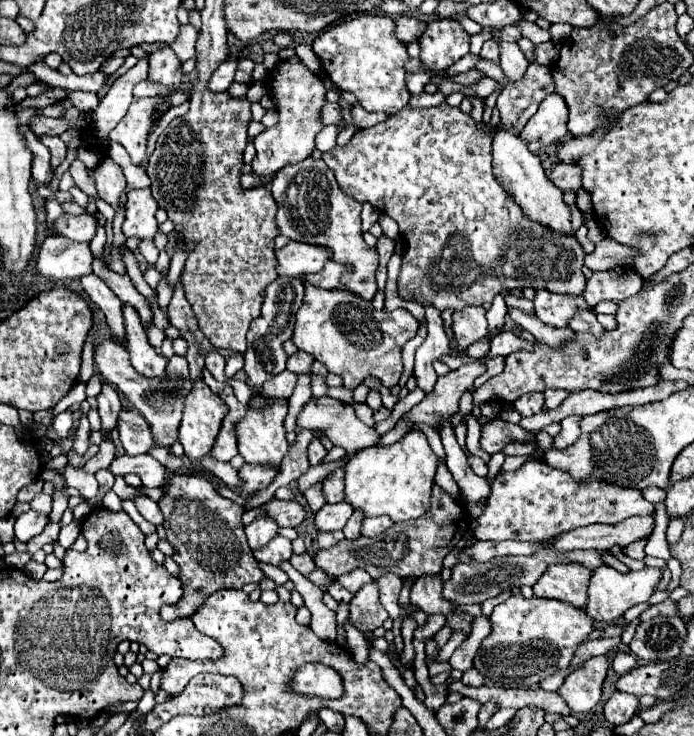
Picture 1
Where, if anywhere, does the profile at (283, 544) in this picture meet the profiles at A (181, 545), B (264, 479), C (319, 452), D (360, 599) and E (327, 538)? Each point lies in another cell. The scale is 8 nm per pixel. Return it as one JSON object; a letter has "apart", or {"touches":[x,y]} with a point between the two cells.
{"A":{"touches":[254,557]},"B":"apart","C":"apart","D":"apart","E":"apart"}

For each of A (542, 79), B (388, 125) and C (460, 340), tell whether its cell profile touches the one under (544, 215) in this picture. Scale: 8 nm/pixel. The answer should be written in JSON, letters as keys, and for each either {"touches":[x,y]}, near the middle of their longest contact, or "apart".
{"A":{"touches":[507,130]},"B":{"touches":[518,204]},"C":"apart"}

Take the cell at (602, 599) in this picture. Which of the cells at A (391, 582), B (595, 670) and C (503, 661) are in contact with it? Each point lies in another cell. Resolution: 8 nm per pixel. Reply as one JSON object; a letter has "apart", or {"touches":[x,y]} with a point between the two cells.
{"A":"apart","B":"apart","C":{"touches":[587,615]}}

